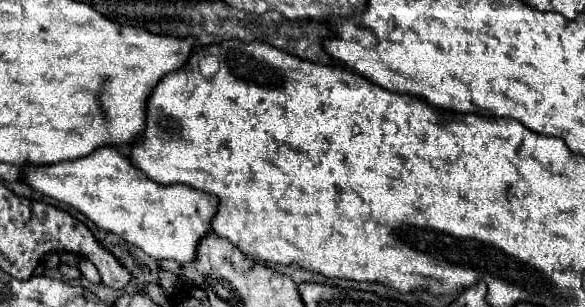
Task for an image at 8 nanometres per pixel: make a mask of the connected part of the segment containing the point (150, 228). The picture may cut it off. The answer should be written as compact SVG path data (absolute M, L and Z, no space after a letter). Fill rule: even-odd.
M105 146L85 158L51 166L23 166L23 172L25 182L33 190L77 208L99 228L139 246L155 260L171 258L181 264L197 260L197 248L211 232L211 220L219 206L213 194L183 184L165 186L153 182L115 146Z

